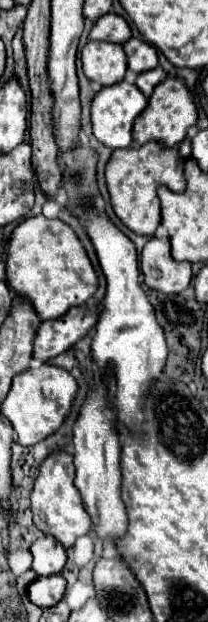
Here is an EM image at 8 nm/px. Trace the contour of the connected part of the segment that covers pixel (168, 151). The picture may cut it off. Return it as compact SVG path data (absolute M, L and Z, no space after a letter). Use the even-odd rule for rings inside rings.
M148 142L138 150L124 148L124 150L112 152L112 158L106 166L106 184L108 184L112 208L126 228L130 228L136 234L154 236L160 224L160 200L156 194L158 186L166 186L168 190L178 194L186 190L182 160L184 158L180 158L176 150L160 142Z

